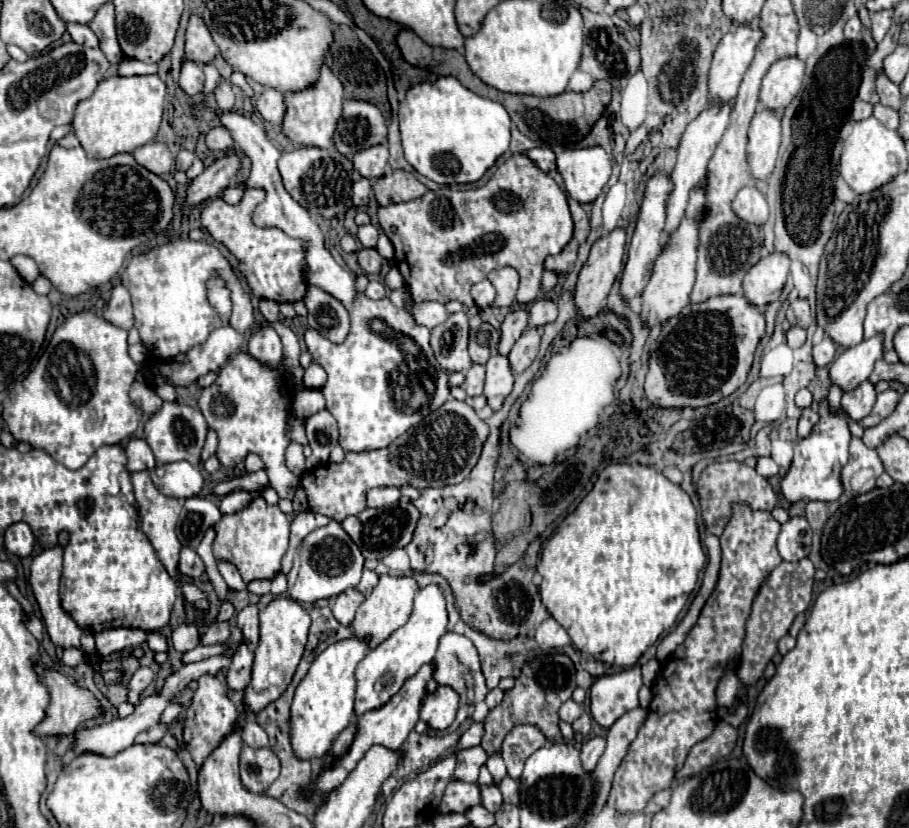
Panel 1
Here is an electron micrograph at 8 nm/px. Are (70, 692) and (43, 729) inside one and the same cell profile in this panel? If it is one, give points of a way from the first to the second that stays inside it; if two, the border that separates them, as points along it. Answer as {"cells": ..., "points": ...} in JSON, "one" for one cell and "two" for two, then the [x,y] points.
{"cells":"one","points":[[56,709],[48,726]]}

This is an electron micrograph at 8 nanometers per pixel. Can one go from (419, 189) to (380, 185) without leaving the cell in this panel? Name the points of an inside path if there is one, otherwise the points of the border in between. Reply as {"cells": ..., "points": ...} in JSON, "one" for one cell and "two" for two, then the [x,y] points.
{"cells":"one","points":[[400,190]]}

